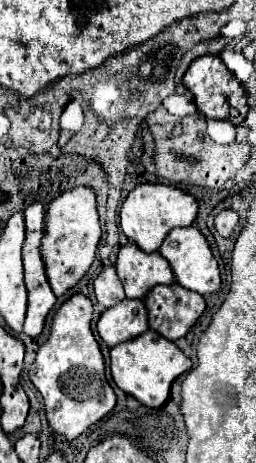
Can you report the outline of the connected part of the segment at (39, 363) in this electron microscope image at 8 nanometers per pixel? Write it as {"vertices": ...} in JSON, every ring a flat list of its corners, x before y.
{"vertices":[[74,294,66,300,54,316,50,338,40,346,34,364,30,366,30,380,44,396,46,418,54,432,68,440,84,434,92,424,104,418,116,406,116,394,104,374,104,358,98,342,90,330,92,302,84,294]]}

